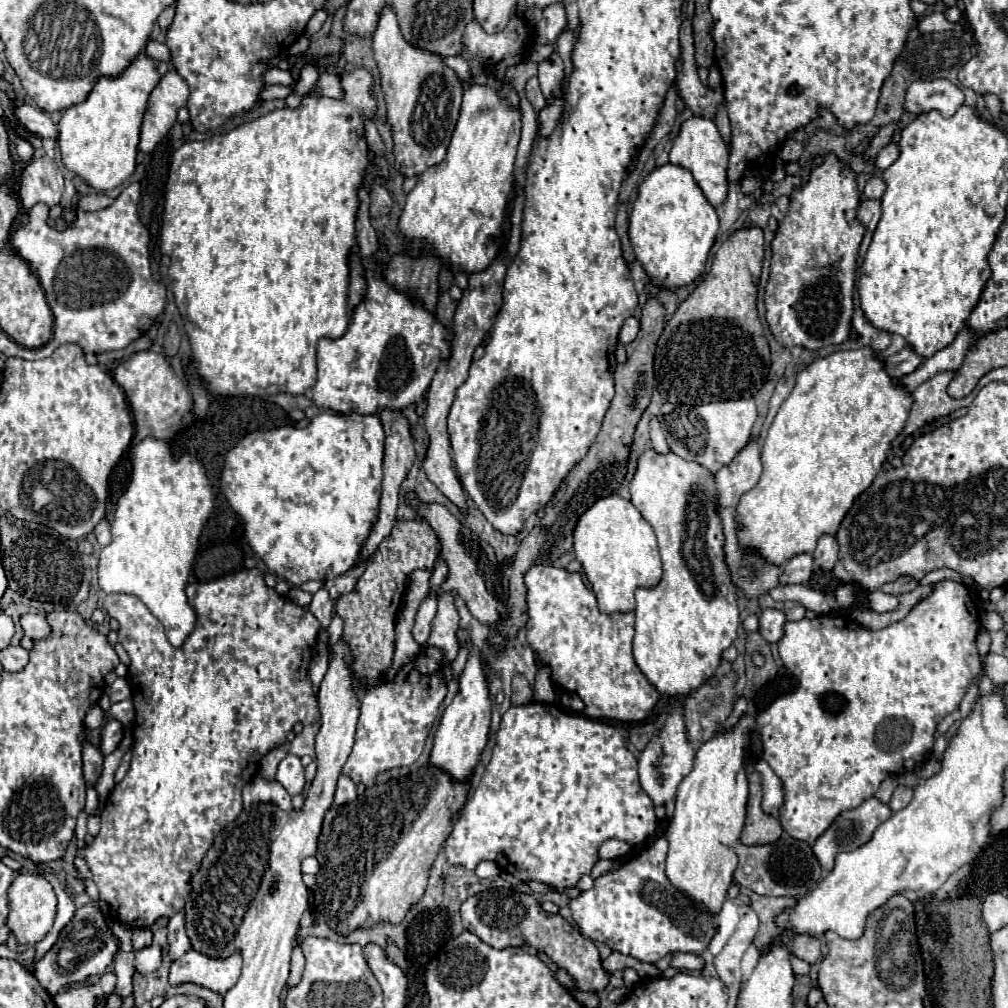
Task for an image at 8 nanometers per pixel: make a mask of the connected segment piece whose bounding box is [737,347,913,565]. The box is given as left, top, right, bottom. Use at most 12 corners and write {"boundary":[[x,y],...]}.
{"boundary":[[869,347],[803,369],[737,537],[773,565],[835,535],[907,421]]}

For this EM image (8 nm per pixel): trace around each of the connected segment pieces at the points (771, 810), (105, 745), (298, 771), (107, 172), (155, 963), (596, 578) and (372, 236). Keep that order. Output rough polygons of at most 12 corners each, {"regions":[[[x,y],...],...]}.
{"regions":[[[755,761],[762,777],[762,809],[779,817],[781,779],[765,763]],[[121,723],[101,729],[101,753],[109,755],[121,741]],[[287,755],[277,769],[277,781],[287,793],[305,789],[305,769],[297,755]],[[141,53],[59,121],[63,165],[109,191],[135,171],[159,83]],[[161,945],[133,951],[133,969],[149,975],[163,959]],[[615,493],[581,515],[573,551],[603,613],[661,581],[653,529]],[[359,189],[355,233],[359,255],[373,259],[377,233],[369,221],[369,193]]]}

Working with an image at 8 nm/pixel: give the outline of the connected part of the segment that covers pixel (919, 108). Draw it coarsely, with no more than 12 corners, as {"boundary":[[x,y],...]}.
{"boundary":[[947,79],[915,81],[905,111],[951,117],[965,101]]}

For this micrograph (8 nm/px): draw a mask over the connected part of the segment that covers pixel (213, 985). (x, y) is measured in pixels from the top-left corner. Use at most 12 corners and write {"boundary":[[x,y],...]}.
{"boundary":[[189,949],[171,965],[173,985],[225,993],[237,983],[241,955],[213,959]]}

